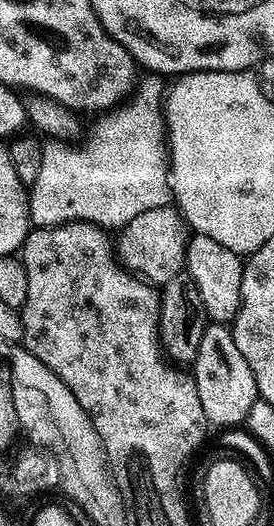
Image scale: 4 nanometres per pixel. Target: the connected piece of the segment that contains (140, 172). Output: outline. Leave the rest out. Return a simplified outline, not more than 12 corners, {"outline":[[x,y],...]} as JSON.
{"outline":[[145,77],[86,150],[43,145],[35,227],[119,230],[173,203],[162,111]]}

